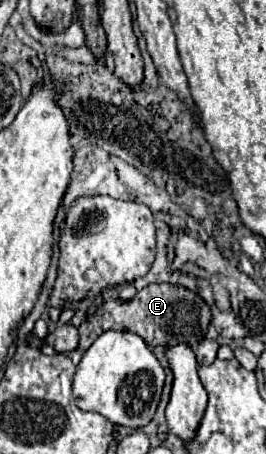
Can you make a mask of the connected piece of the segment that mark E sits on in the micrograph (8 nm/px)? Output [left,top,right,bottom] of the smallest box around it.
[79,284,211,350]

